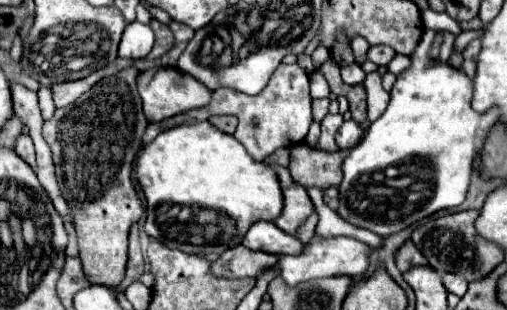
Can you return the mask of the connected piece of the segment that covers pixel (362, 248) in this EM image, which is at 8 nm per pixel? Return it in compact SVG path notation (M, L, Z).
M314 236L310 244L306 244L306 250L298 256L280 256L278 268L286 284L296 286L298 282L314 280L314 278L326 278L326 276L364 276L370 264L370 252L372 248L356 238L320 238Z

